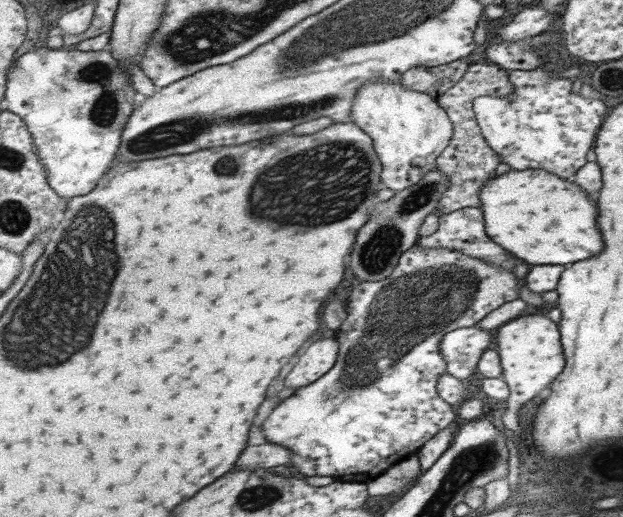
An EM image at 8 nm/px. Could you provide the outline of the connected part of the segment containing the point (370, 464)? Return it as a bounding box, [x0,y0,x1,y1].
[261,252,525,483]

